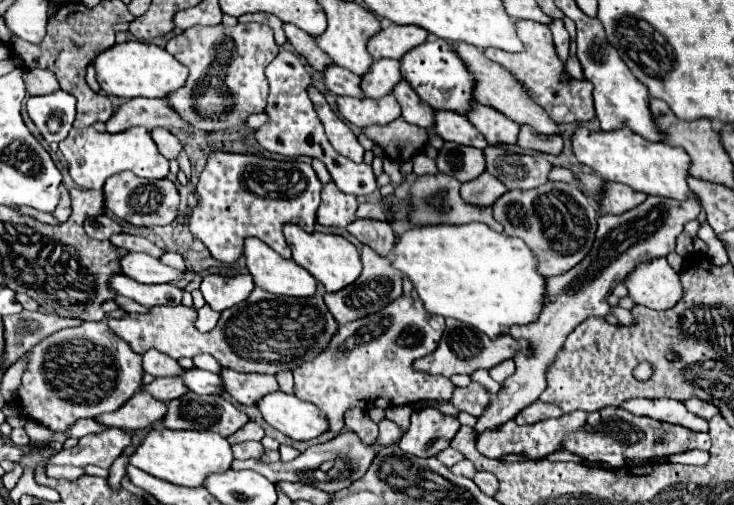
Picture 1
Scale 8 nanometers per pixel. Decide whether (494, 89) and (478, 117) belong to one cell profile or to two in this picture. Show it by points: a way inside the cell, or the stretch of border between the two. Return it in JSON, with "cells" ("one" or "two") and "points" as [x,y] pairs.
{"cells":"two","points":[[474,100],[477,100],[479,103],[481,103],[481,105],[493,107],[493,109],[500,111],[509,119],[516,121],[520,126]]}

